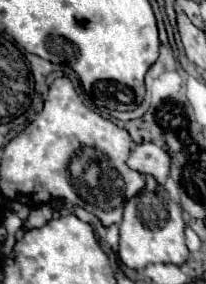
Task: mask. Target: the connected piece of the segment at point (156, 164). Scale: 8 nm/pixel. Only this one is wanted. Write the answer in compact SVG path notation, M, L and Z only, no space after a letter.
M141 143L133 149L127 159L127 165L139 173L149 173L157 179L159 185L169 177L169 155L163 147L155 143Z

